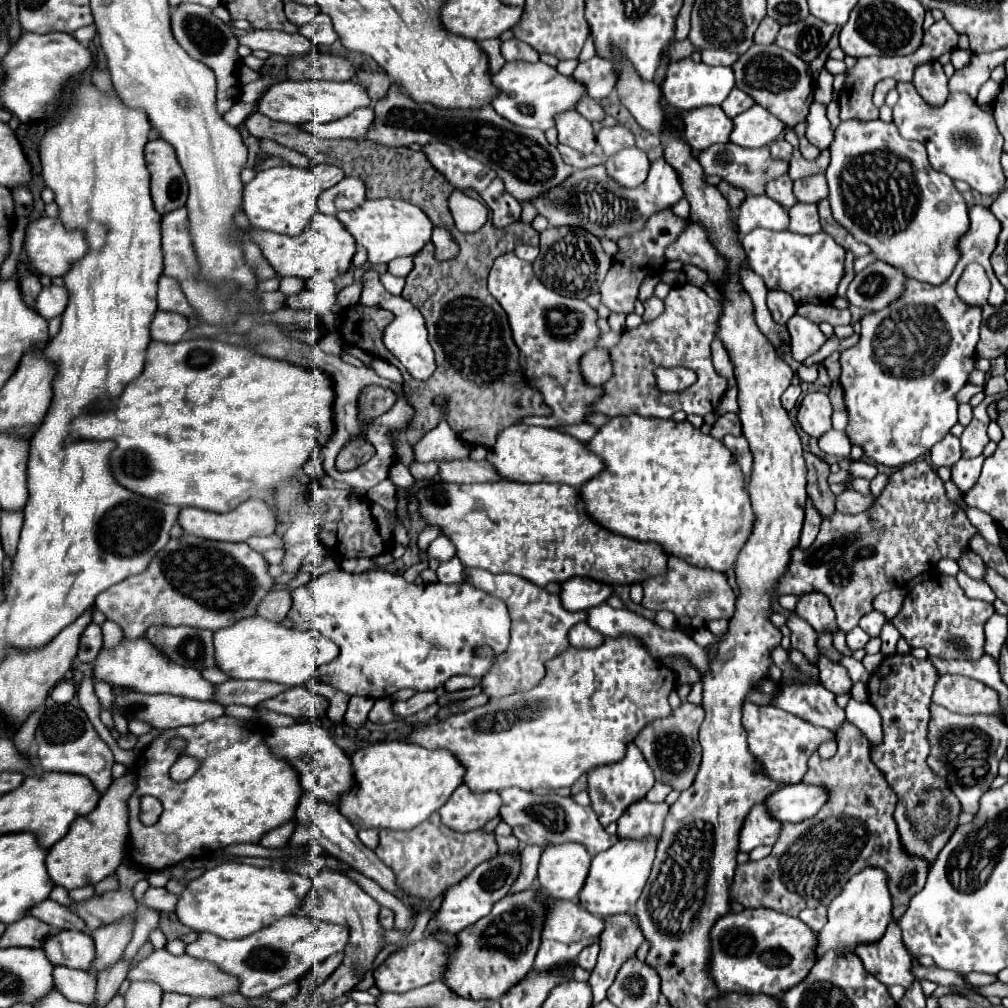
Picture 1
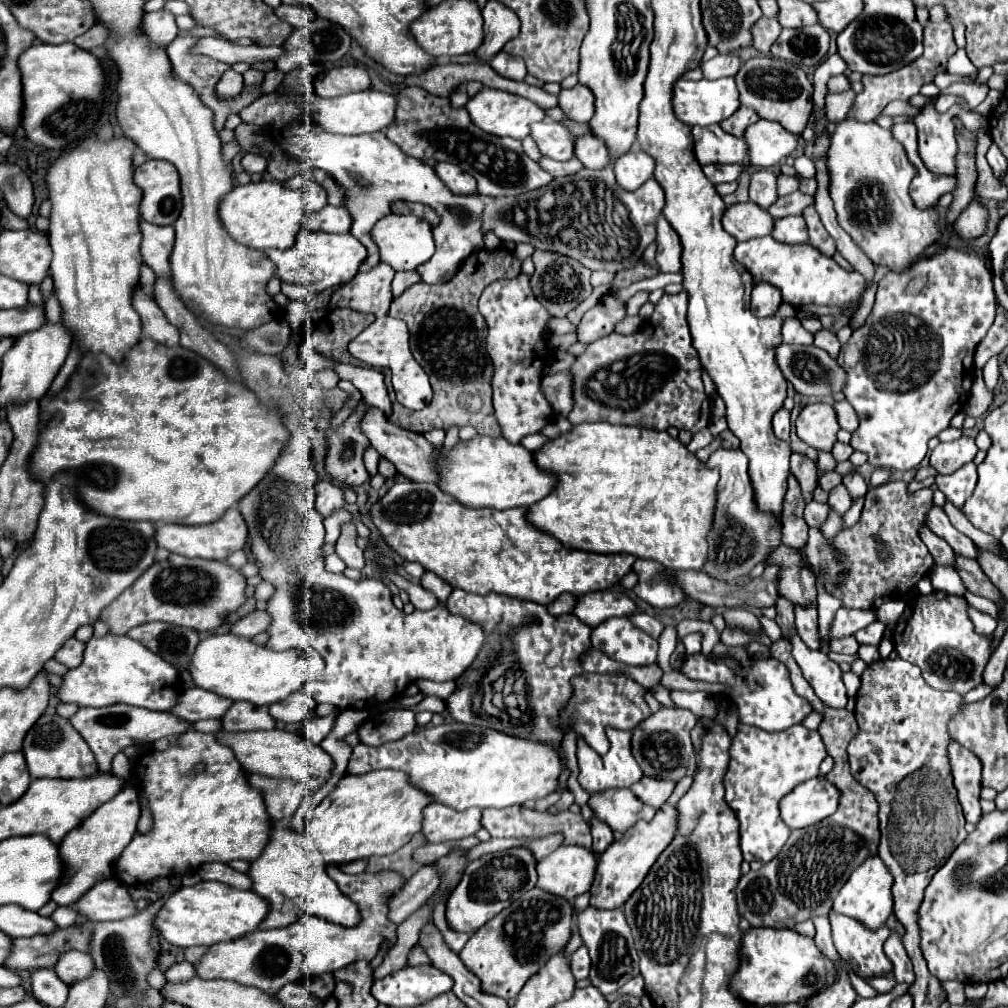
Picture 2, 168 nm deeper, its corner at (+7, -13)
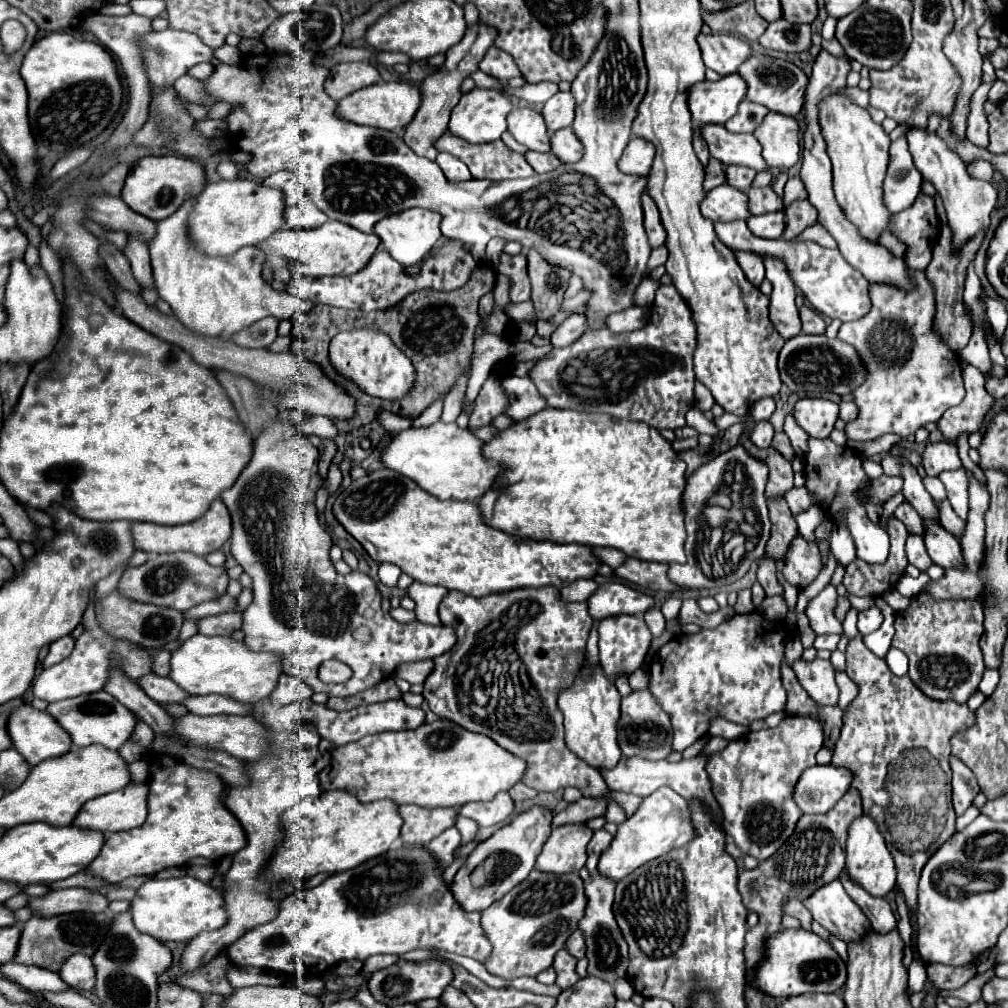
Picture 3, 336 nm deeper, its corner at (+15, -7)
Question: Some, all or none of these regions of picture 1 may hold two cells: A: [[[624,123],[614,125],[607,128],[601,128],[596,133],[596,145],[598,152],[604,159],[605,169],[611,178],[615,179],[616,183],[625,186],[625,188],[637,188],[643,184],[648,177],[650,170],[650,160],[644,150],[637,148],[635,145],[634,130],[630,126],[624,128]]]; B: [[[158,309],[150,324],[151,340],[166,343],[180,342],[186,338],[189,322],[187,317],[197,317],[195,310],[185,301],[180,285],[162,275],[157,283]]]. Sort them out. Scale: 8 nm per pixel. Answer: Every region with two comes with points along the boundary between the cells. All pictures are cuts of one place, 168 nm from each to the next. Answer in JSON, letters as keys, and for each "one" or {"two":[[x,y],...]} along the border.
{"A":{"two":[[634,145],[624,147],[604,160]]},"B":{"two":[[158,309],[176,311],[186,317]]}}

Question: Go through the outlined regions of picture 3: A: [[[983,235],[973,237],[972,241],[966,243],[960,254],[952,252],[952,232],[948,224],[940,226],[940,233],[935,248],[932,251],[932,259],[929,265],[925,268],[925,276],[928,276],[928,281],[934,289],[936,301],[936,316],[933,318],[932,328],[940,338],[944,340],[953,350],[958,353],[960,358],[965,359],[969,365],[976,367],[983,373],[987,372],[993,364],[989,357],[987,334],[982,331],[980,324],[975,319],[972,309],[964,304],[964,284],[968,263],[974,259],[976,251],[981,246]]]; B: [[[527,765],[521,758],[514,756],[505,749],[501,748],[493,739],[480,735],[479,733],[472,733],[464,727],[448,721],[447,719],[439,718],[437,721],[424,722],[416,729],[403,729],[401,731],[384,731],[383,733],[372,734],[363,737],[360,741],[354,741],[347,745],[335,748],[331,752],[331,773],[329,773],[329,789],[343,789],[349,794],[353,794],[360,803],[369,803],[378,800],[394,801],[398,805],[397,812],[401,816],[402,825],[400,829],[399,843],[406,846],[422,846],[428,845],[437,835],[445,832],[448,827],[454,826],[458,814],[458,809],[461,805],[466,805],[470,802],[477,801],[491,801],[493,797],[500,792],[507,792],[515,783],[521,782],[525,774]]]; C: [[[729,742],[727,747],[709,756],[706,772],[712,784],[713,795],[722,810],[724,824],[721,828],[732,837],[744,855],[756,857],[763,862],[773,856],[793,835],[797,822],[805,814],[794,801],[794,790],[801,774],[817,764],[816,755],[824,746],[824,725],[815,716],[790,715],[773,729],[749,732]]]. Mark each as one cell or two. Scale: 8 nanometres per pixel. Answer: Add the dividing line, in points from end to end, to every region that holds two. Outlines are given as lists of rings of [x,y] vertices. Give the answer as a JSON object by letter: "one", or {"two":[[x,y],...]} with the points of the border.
{"A":{"two":[[964,304],[962,307],[965,316],[970,322],[971,333],[960,354]]},"B":{"two":[[398,806],[409,803],[429,808],[454,807],[457,810]]},"C":"one"}

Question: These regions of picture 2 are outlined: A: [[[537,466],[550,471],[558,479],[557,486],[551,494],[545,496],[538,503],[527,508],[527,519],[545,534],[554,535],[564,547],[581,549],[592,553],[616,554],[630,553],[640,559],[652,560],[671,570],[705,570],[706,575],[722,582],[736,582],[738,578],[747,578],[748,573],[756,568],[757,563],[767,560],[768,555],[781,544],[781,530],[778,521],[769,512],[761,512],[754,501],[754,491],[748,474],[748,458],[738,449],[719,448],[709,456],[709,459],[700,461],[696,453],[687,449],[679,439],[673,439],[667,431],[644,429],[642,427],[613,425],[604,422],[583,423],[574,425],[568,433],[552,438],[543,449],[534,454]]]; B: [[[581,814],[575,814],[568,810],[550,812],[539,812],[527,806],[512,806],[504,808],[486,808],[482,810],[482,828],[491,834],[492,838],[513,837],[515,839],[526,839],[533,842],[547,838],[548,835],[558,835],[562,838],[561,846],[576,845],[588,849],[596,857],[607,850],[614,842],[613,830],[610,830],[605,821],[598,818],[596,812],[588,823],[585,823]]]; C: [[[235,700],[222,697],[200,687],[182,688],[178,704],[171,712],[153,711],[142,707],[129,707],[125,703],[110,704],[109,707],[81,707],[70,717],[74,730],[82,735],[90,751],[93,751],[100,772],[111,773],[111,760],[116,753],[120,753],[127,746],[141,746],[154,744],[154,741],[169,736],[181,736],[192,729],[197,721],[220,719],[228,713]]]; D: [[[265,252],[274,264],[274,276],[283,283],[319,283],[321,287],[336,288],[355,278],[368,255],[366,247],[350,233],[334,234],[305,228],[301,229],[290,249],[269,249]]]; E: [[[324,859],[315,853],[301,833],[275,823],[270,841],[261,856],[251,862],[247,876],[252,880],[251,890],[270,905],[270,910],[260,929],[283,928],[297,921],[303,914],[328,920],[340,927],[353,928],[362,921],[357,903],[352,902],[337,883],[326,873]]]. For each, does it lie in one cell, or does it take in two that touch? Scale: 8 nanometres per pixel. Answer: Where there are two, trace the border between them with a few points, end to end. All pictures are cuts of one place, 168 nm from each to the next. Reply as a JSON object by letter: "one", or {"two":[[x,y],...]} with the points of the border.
{"A":{"two":[[706,462],[707,466],[717,469],[719,477],[712,526],[707,535],[704,569]]},"B":{"two":[[588,824],[591,846],[598,855]]},"C":{"two":[[169,712],[180,718],[191,724]]},"D":"one","E":"one"}

